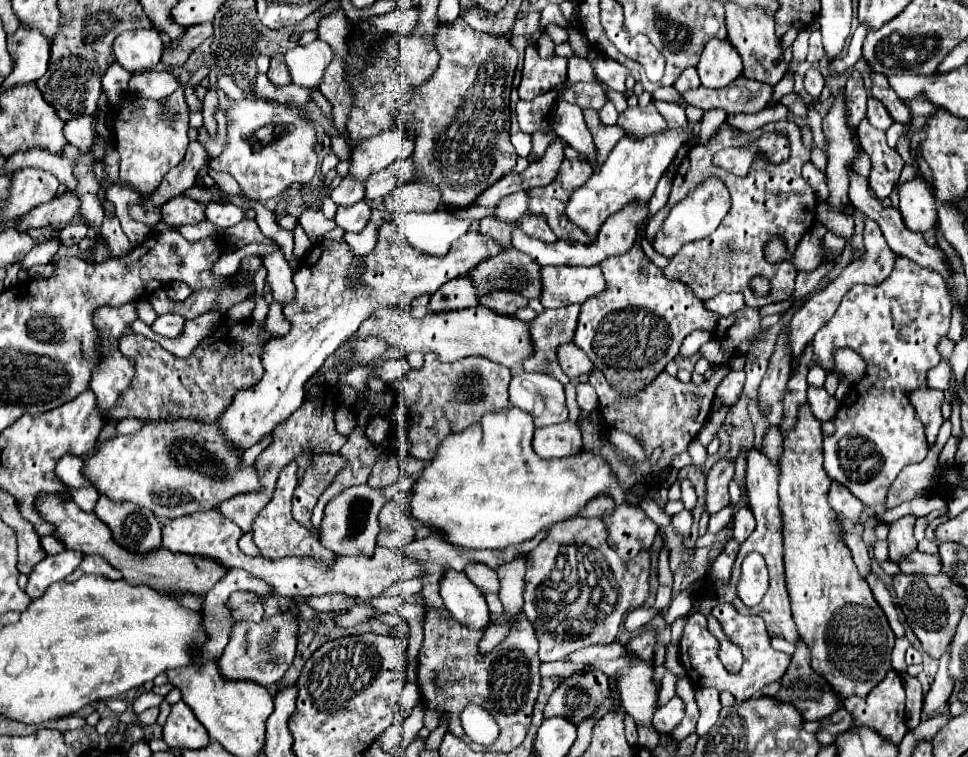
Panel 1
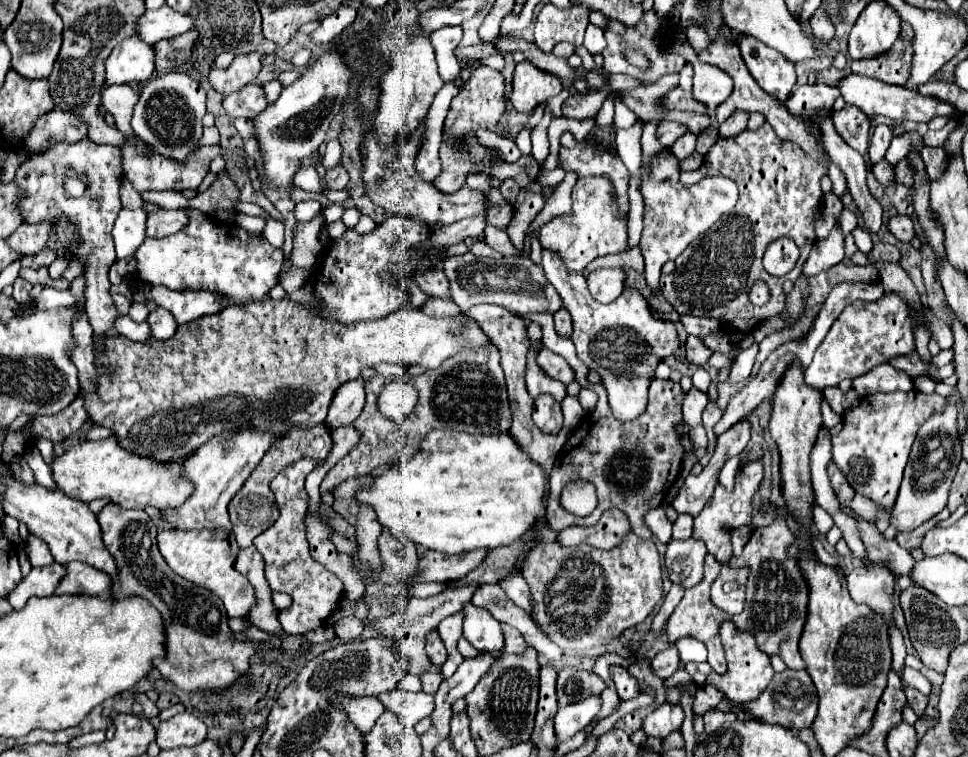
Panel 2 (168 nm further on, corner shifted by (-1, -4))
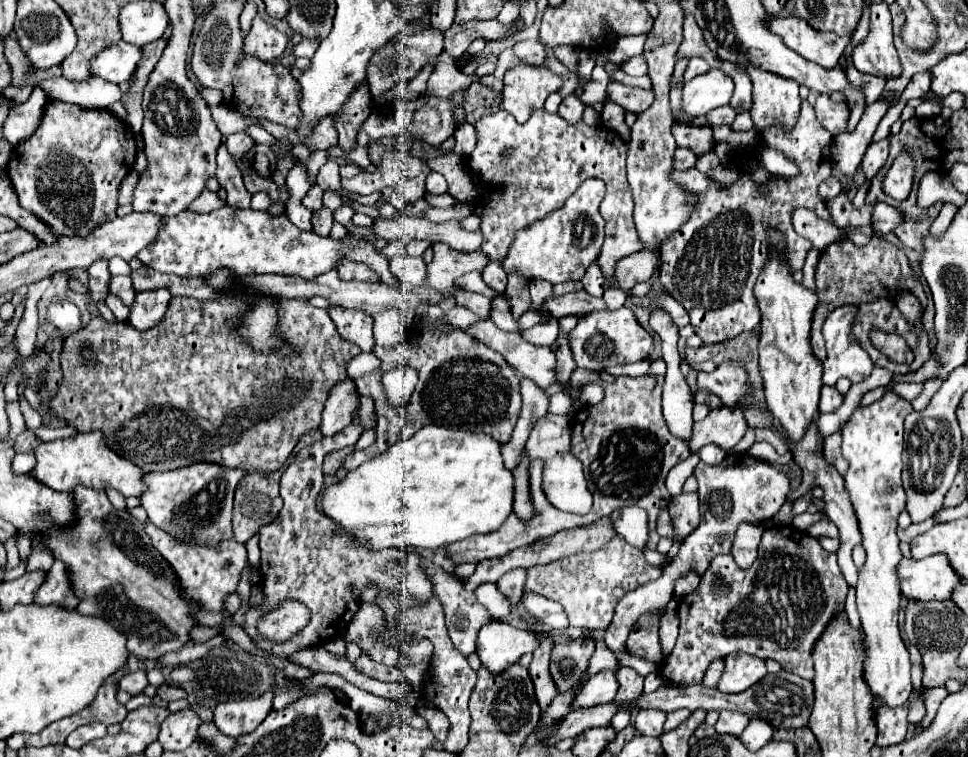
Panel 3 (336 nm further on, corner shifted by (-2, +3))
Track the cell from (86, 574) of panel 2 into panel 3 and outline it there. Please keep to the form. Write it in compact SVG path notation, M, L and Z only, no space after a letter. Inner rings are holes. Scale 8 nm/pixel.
M55 561L53 567L45 573L45 581L39 587L37 595L33 597L33 603L37 603L37 605L57 605L57 607L65 607L65 609L77 607L77 597L73 595L65 563Z

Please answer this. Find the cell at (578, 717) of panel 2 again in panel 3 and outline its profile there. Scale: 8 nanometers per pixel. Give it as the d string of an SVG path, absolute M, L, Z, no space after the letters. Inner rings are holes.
M601 671L599 675L591 677L583 689L577 693L573 701L573 709L577 707L593 707L601 703L609 703L615 699L615 693L619 689L617 675L613 671Z

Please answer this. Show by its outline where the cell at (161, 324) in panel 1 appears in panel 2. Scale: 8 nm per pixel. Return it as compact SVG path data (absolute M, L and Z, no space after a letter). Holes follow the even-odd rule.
M156 308L154 312L150 312L148 320L146 320L152 328L152 338L156 340L168 340L172 338L172 334L178 328L178 322L172 318L172 312L164 310L164 308Z

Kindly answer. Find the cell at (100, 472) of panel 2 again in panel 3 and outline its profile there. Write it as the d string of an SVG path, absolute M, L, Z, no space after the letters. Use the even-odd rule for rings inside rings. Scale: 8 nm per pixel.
M99 431L77 433L67 439L39 443L33 449L33 453L37 457L37 463L31 471L31 475L55 491L69 493L69 491L73 491L75 485L85 485L91 489L115 489L123 497L131 497L131 495L141 495L141 491L145 489L145 485L141 481L141 477L143 477L141 471L137 471L137 467L133 463L129 463L127 459L115 455L103 443L103 435Z

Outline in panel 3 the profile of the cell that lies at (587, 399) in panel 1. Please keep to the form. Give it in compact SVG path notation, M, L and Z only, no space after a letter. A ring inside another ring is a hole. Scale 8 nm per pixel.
M591 383L591 385L583 387L583 391L581 391L581 401L583 401L585 405L597 405L597 403L603 401L603 397L605 397L603 387L597 385L597 383Z

